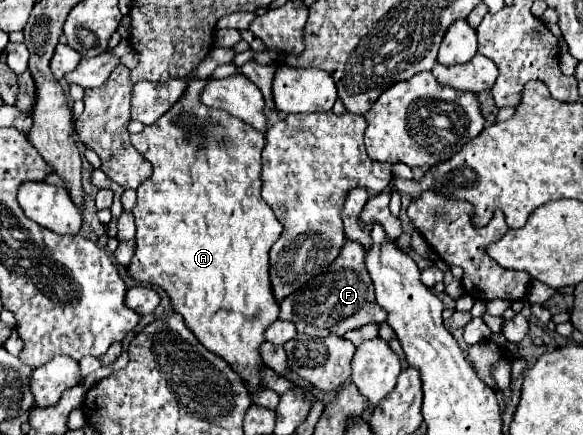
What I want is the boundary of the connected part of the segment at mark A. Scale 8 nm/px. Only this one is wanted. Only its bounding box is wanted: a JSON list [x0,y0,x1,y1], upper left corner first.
[128,77,282,391]

